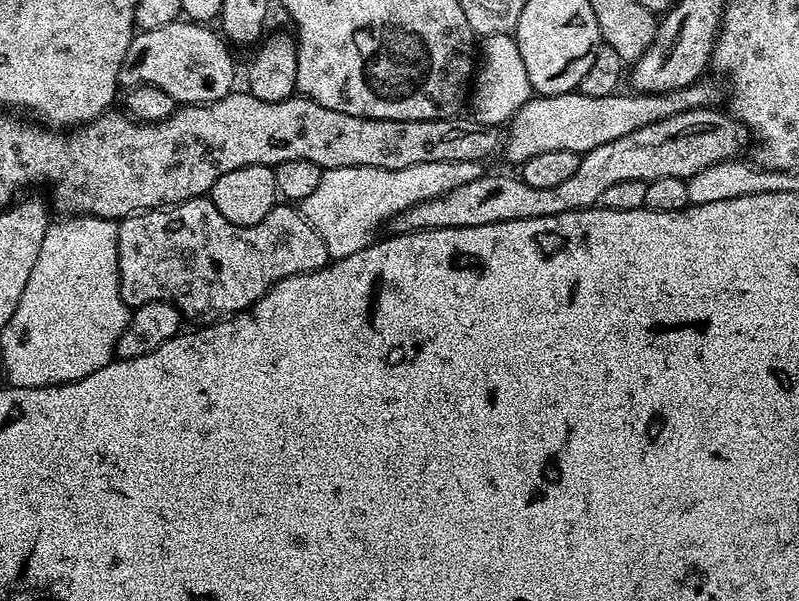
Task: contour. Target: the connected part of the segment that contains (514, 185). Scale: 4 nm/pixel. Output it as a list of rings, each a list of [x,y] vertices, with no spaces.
[[[715,107],[710,108],[695,108],[689,112],[683,112],[682,114],[674,114],[670,118],[666,118],[662,122],[654,122],[650,126],[642,126],[642,130],[634,130],[634,134],[626,134],[626,138],[614,138],[614,142],[606,142],[606,146],[594,146],[594,150],[583,153],[580,157],[580,165],[578,170],[574,170],[574,175],[571,178],[566,178],[566,182],[562,182],[559,186],[545,186],[542,190],[538,186],[530,186],[524,180],[512,176],[491,176],[491,174],[485,174],[474,178],[474,182],[466,182],[462,186],[454,186],[454,190],[450,190],[446,194],[442,194],[438,198],[430,198],[426,202],[418,202],[414,206],[410,206],[404,212],[398,213],[392,217],[390,221],[390,228],[393,233],[399,234],[401,232],[425,232],[427,228],[465,228],[466,226],[490,226],[494,222],[514,222],[515,220],[521,220],[522,218],[546,218],[550,214],[562,214],[563,212],[569,212],[570,210],[578,210],[579,208],[591,208],[599,205],[600,195],[602,190],[606,190],[606,186],[614,186],[614,182],[626,182],[627,180],[646,180],[650,181],[654,178],[682,178],[688,181],[694,174],[698,174],[698,170],[706,170],[706,166],[714,166],[718,162],[723,160],[730,160],[741,155],[740,152],[747,144],[750,144],[750,133],[739,120],[736,120],[727,111],[721,110],[721,112]]]

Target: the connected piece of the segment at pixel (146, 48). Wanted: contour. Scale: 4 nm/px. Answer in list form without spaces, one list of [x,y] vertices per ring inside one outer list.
[[[179,18],[156,30],[137,31],[130,50],[126,50],[126,58],[122,58],[121,85],[125,89],[137,88],[139,84],[158,86],[180,106],[209,104],[227,96],[235,85],[232,83],[236,80],[236,64],[228,53],[229,45],[212,30],[209,25]]]

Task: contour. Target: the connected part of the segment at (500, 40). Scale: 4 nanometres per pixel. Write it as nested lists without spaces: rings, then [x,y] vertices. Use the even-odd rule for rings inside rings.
[[[494,34],[483,37],[478,44],[478,63],[470,85],[471,119],[480,124],[507,125],[533,95],[530,78],[526,75],[526,65],[522,63],[522,54],[518,54],[515,35]]]

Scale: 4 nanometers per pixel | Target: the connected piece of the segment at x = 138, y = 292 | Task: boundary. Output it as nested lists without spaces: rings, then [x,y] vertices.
[[[199,196],[181,204],[126,217],[119,221],[116,241],[122,302],[126,302],[129,309],[146,302],[170,302],[179,310],[181,317],[200,320],[196,322],[215,322],[235,316],[237,312],[246,312],[254,302],[258,302],[258,298],[282,282],[282,278],[313,272],[330,263],[326,242],[322,242],[318,230],[306,222],[299,207],[288,202],[277,203],[262,222],[243,228],[234,226],[234,222],[226,222],[226,218],[218,214],[218,206],[214,206],[211,198]]]

